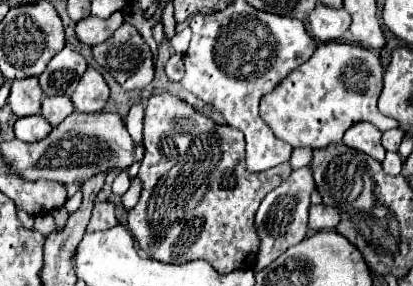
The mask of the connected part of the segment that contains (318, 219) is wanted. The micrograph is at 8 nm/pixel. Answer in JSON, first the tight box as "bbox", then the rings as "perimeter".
{"bbox":[309,205,339,231],"perimeter":[[[311,205],[309,207],[309,227],[315,231],[321,229],[335,229],[339,223],[339,213],[333,207],[327,205]]]}

